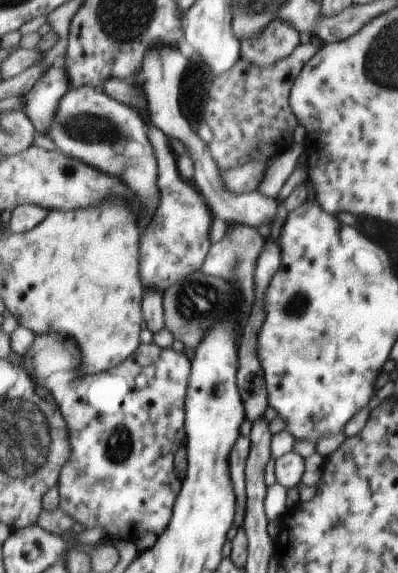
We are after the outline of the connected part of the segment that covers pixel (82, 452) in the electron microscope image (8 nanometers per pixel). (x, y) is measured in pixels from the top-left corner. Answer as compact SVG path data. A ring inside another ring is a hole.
M35 335L29 351L21 356L21 358L22 361L19 366L25 370L33 382L49 391L51 400L54 402L57 411L60 412L60 416L64 419L67 426L68 446L71 448L71 454L61 470L60 482L57 482L58 508L63 513L66 513L67 516L73 518L73 521L83 524L85 529L102 527L106 533L105 536L114 535L118 538L131 541L131 524L133 524L133 528L135 528L137 534L145 532L147 528L157 536L162 533L171 521L172 510L175 507L175 494L180 493L180 485L182 484L182 482L177 480L177 476L173 472L173 454L181 446L179 440L183 440L183 396L185 396L185 388L187 388L190 370L190 361L187 360L183 352L174 352L171 348L158 348L154 343L145 344L138 347L136 352L121 365L109 368L107 371L101 371L99 374L91 374L89 378L77 376L80 369L78 349L74 341L68 337L63 338L63 336L59 335L59 338L57 338L57 335L55 335L55 338L53 338L53 336L49 335ZM137 376L141 376L145 380L143 386L135 384ZM147 490L151 490L151 492L153 490L155 492L161 490L161 494L155 494L155 498L151 498L151 504L153 504L151 506L151 514L147 514Z

